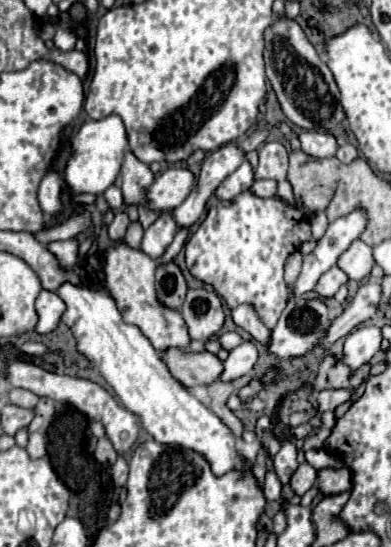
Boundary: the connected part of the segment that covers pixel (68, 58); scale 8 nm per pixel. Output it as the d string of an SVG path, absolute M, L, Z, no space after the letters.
M71 50L71 52L61 52L57 54L57 62L61 66L65 66L67 70L75 72L79 78L85 78L89 62L87 62L87 54L79 52L79 50Z

